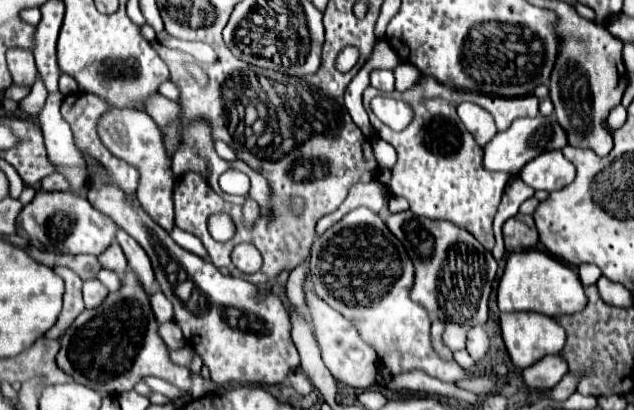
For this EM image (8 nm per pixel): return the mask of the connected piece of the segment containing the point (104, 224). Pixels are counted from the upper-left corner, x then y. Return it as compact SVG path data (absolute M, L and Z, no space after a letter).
M38 191L36 197L22 209L16 221L16 231L28 235L30 243L42 251L52 253L90 253L100 255L114 241L116 227L110 217L96 211L86 197L76 193L44 193Z

